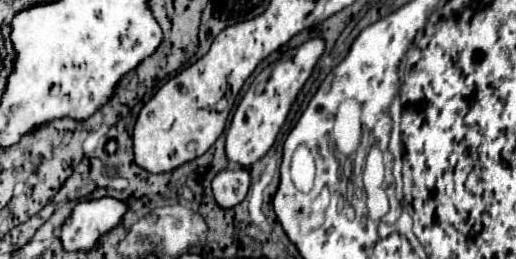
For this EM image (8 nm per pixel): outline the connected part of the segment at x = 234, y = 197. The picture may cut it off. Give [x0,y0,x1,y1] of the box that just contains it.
[212,167,250,209]

